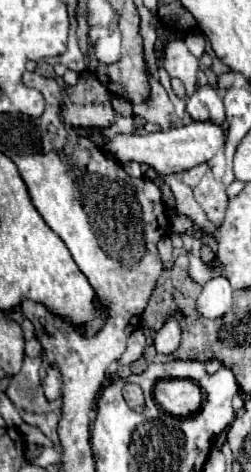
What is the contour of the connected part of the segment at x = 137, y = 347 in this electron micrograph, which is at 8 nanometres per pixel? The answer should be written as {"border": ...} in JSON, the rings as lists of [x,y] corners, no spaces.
{"border":[[[134,331],[134,333],[130,335],[130,339],[128,339],[128,349],[124,351],[124,355],[120,357],[118,363],[120,363],[120,365],[132,365],[132,363],[142,355],[144,347],[146,347],[146,339],[144,339],[142,331]]]}

